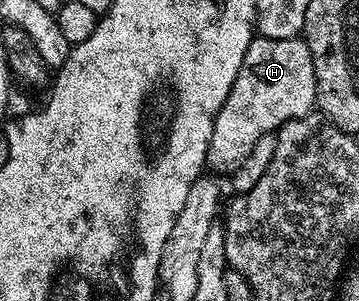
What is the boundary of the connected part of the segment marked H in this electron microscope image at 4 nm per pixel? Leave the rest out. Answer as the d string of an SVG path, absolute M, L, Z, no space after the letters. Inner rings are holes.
M256 36L255 40L249 43L249 51L245 51L243 66L237 73L233 91L229 93L229 99L225 101L213 123L213 135L209 139L209 151L207 152L207 165L215 168L216 170L212 170L219 175L234 173L237 167L241 167L245 155L253 151L253 143L257 143L261 135L275 133L287 121L301 119L313 112L315 108L315 68L313 67L313 55L309 51L307 42L299 37L269 39Z

